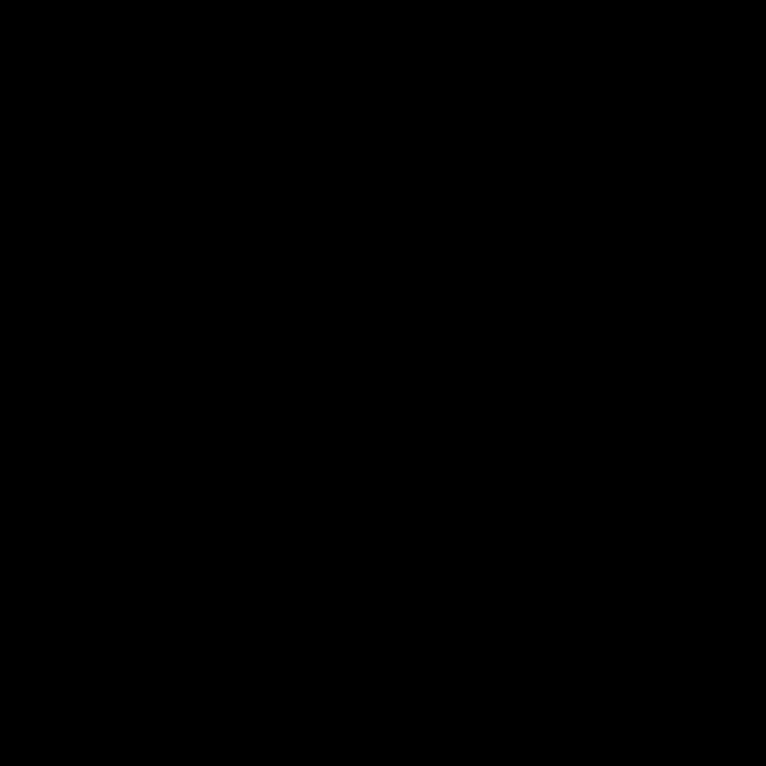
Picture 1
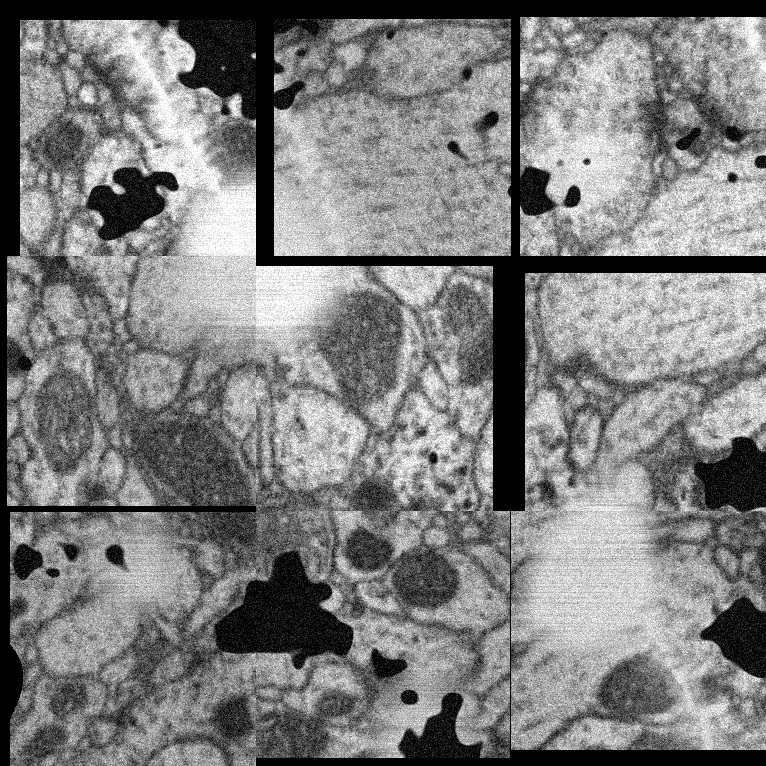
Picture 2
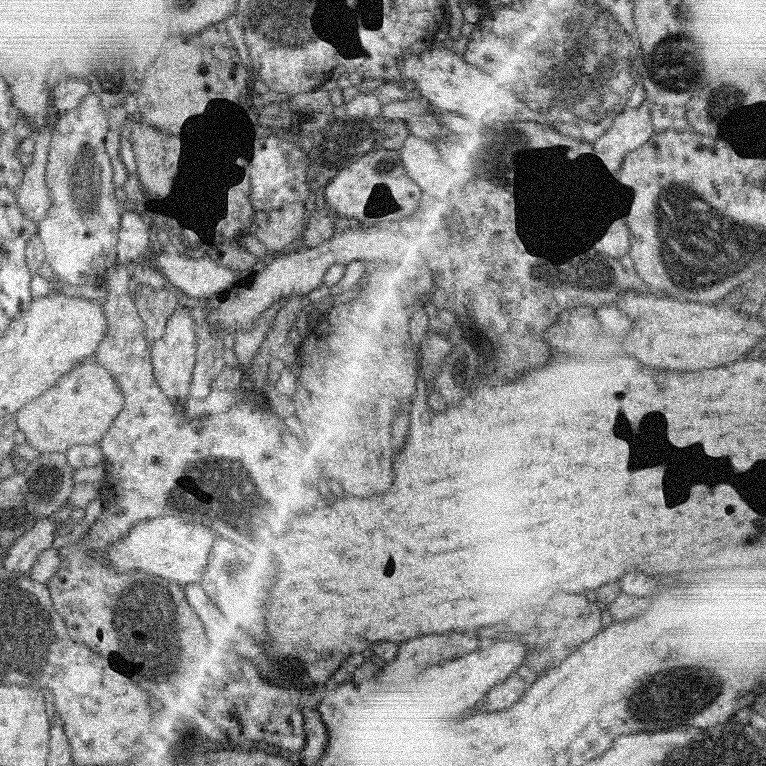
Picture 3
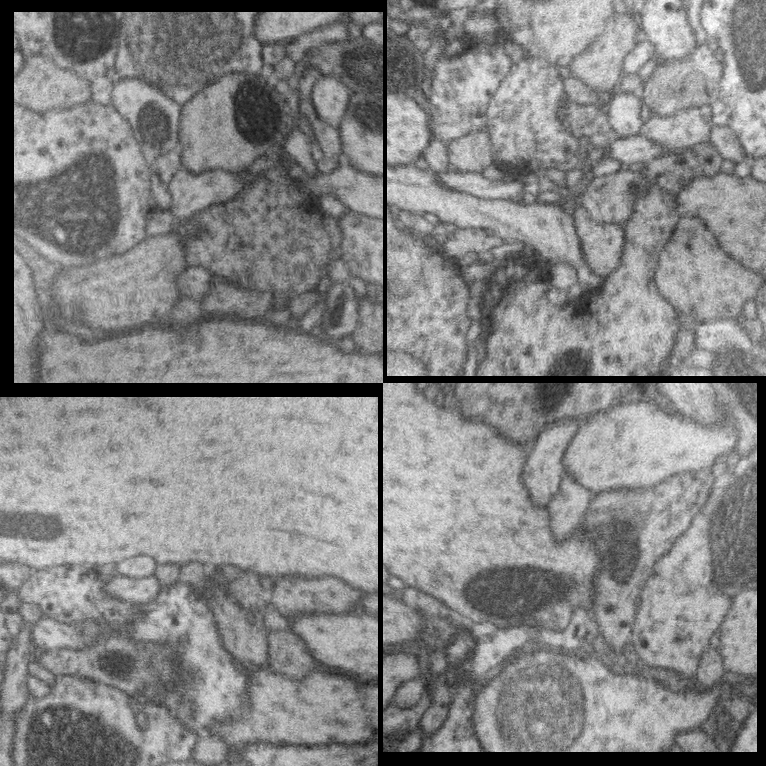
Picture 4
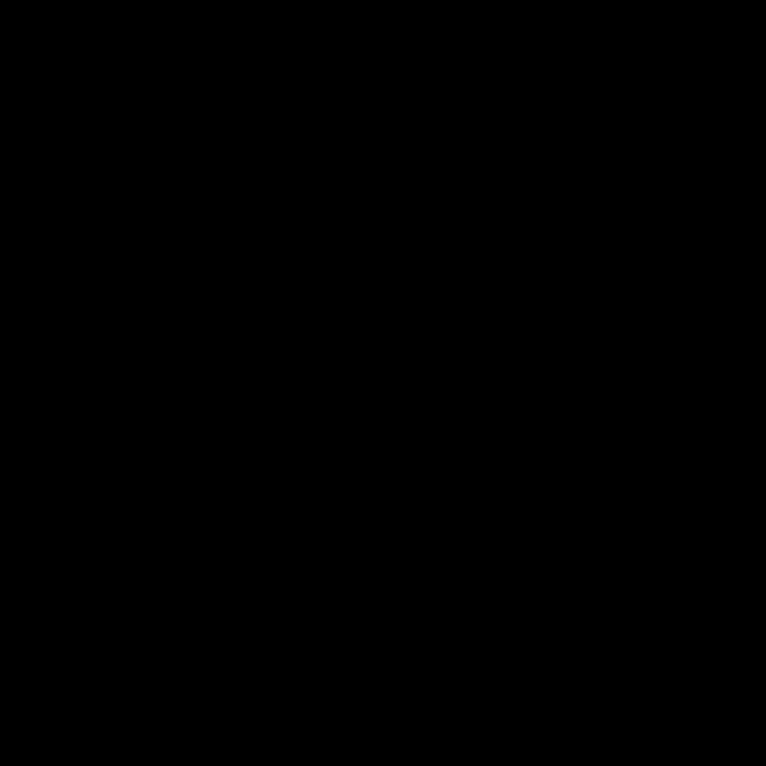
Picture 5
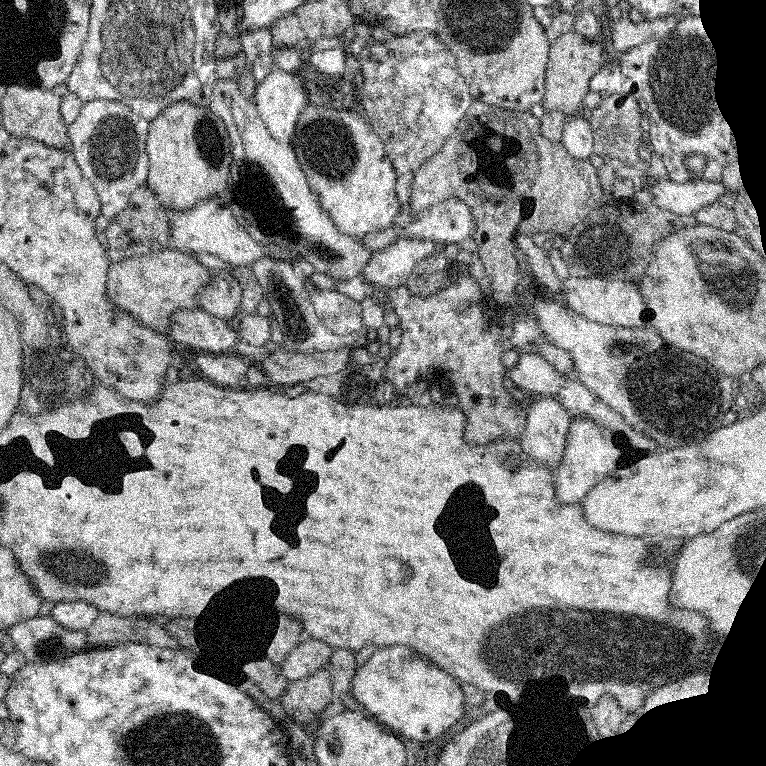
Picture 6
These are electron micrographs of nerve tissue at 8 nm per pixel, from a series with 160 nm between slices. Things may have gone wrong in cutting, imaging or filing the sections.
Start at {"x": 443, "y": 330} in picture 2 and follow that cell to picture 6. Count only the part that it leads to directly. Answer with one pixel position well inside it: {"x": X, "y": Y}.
{"x": 546, "y": 423}

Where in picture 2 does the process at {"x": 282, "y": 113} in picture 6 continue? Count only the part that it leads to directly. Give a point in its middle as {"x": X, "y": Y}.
{"x": 187, "y": 173}

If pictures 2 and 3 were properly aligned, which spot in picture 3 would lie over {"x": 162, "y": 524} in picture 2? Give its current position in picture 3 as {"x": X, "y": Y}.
{"x": 173, "y": 294}

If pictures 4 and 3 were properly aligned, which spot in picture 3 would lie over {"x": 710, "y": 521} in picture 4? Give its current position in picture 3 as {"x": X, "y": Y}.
{"x": 58, "y": 625}

